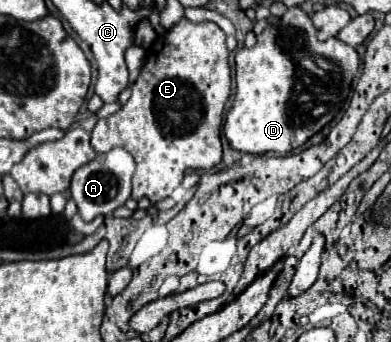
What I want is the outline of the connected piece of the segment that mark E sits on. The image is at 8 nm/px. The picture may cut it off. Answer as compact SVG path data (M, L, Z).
M181 18L169 32L157 36L157 40L153 42L153 46L147 50L147 62L145 62L145 66L141 68L141 74L139 74L139 78L137 78L135 84L133 84L133 94L131 94L131 98L129 98L115 114L111 114L109 118L103 118L103 120L99 120L99 122L95 124L95 128L93 128L93 132L91 132L91 146L93 146L99 154L105 154L105 152L109 152L109 150L115 148L115 146L121 146L121 148L125 148L127 152L133 154L137 168L135 168L135 174L133 174L133 194L131 194L131 196L133 196L135 200L147 198L151 204L155 204L155 202L159 202L159 200L171 196L171 192L181 184L181 180L183 180L183 176L185 176L187 170L209 170L209 168L217 166L217 164L221 162L221 156L223 156L223 148L221 148L223 108L225 108L225 102L227 102L227 98L229 98L229 94L231 94L231 70L229 70L227 58L229 58L229 50L227 50L227 46L225 46L225 34L223 34L223 30L221 30L215 22L197 22L197 24L193 24L193 22L189 22L187 18Z

